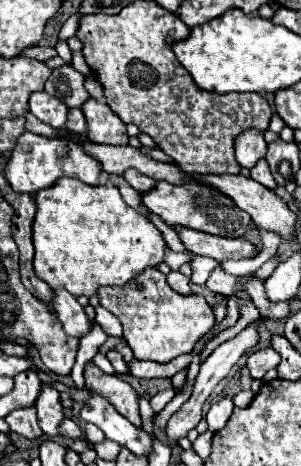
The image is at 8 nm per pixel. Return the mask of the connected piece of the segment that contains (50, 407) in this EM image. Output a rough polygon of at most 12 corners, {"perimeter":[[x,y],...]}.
{"perimeter":[[49,384],[37,396],[43,434],[55,438],[63,420],[59,392]]}

